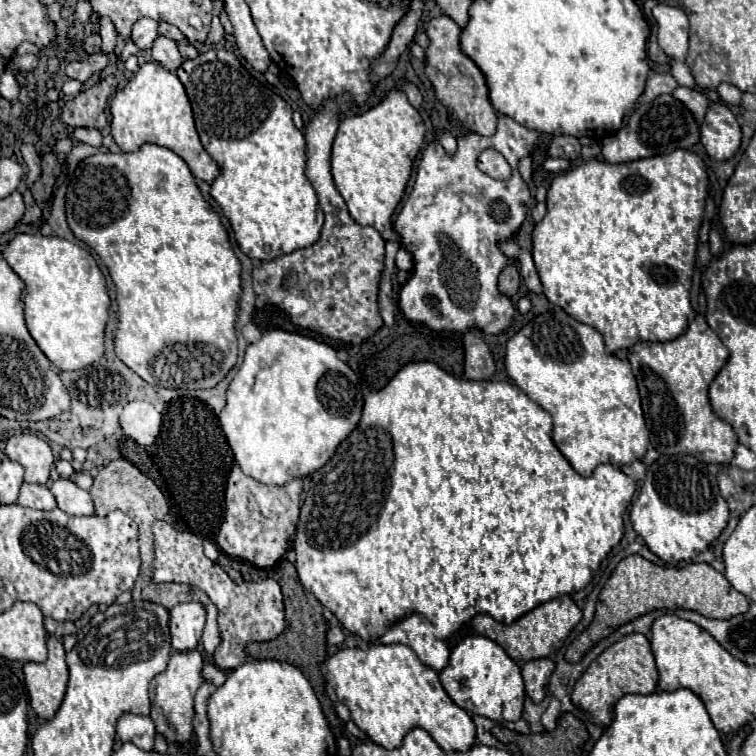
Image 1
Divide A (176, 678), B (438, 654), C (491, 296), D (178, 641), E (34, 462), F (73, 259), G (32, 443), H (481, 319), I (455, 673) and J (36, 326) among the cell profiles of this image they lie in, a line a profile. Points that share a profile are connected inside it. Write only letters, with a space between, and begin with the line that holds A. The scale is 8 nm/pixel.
A
B
C H
D
E G
F J
I

